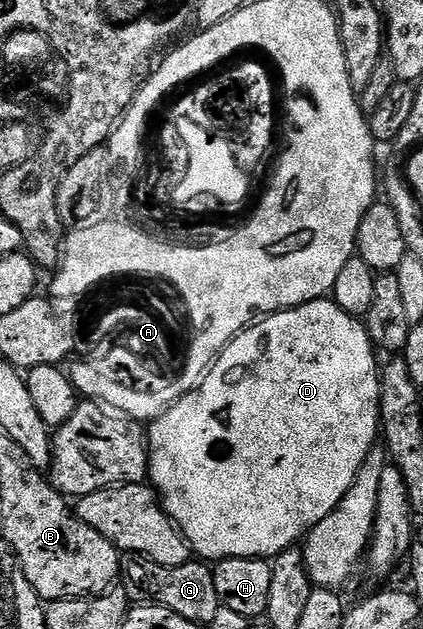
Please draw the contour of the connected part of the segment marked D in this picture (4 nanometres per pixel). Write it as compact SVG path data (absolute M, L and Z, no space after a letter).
M333 298L317 299L299 307L289 307L287 311L267 314L246 330L241 331L218 354L218 360L210 367L194 390L185 392L178 403L174 403L164 414L149 424L149 482L162 508L166 510L171 521L178 526L195 556L206 561L232 557L273 560L274 556L295 546L299 541L305 540L308 532L316 525L320 525L320 521L324 521L324 517L328 517L328 513L332 513L336 505L340 505L344 493L352 489L352 481L356 481L356 473L360 473L368 453L380 439L378 417L380 359L377 357L379 358L376 348L370 341L369 333L366 332L365 322L361 318L344 313L344 309L334 304Z

